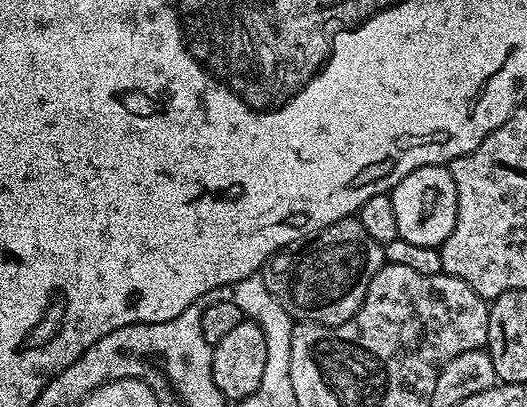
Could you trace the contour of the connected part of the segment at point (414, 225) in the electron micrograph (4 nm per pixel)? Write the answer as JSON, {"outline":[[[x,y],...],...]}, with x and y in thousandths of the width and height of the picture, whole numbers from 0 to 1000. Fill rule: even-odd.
{"outline":[[[844,405],[799,408],[774,423],[774,432],[767,432],[738,479],[751,521],[755,582],[774,590],[774,600],[825,609],[850,590],[865,550],[865,452]]]}

